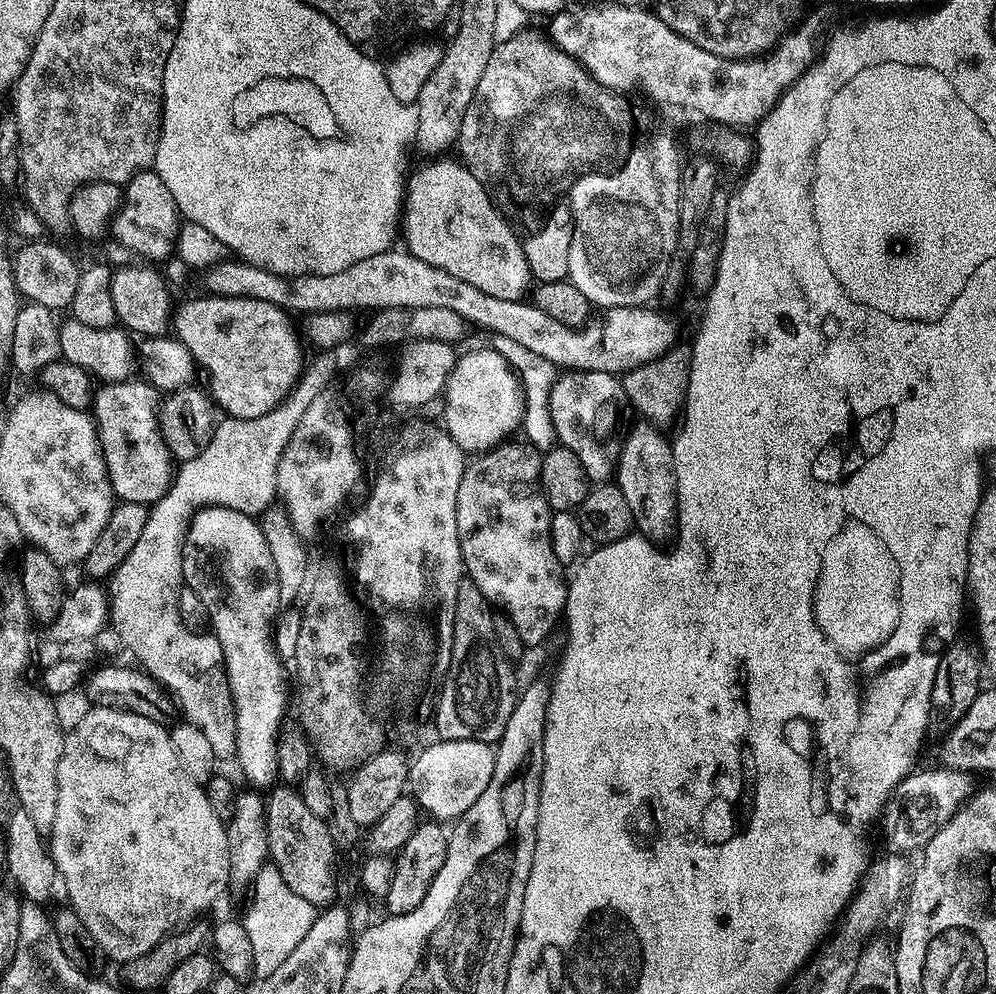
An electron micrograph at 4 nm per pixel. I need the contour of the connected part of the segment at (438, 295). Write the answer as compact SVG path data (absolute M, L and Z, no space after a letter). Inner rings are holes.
M400 246L386 249L382 254L374 254L370 258L362 258L362 262L354 262L354 266L346 266L346 270L338 270L338 274L306 274L305 276L283 276L270 270L262 270L253 264L245 264L241 259L226 259L221 264L203 273L204 284L213 296L241 296L258 302L270 302L284 309L289 314L304 312L333 312L334 310L379 310L382 308L407 308L442 306L461 316L469 325L477 324L485 328L488 334L502 338L510 338L526 346L540 358L546 358L557 369L574 372L610 372L623 374L642 366L646 362L654 362L662 358L670 349L677 347L680 328L663 311L655 307L645 306L631 308L618 306L607 309L603 313L604 321L600 324L600 332L593 326L568 328L562 322L550 318L543 310L538 310L535 303L524 304L523 299L507 300L493 298L470 286L470 282L462 282L462 278L454 278L454 274L446 274L446 270L438 270L438 266L430 266L430 262L422 262L422 258L414 258L414 254Z

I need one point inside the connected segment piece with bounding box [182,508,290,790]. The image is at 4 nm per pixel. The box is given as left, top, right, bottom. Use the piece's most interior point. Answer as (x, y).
(226, 561)

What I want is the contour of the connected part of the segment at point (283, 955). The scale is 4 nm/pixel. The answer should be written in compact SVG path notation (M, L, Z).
M267 862L260 870L254 881L250 885L250 895L252 894L252 905L248 908L248 913L242 916L242 923L246 930L247 937L250 938L251 953L253 955L252 971L257 977L263 978L274 974L286 958L290 958L290 950L306 938L306 930L314 926L318 915L317 905L306 902L306 898L298 898L290 886L278 874L276 865Z

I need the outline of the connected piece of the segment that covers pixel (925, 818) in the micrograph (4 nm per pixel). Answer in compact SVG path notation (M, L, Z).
M935 766L925 772L914 770L892 792L891 799L885 805L882 813L884 824L884 840L888 843L887 851L892 854L909 854L923 849L925 844L954 818L954 814L973 796L973 773L963 772L957 768Z

